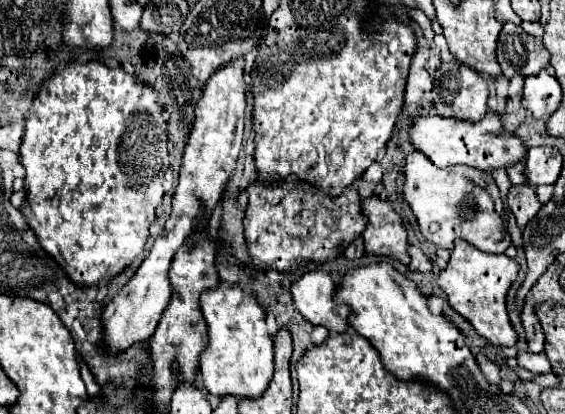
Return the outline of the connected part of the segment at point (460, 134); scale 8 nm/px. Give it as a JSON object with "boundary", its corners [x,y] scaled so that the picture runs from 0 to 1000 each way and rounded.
{"boundary":[[[864,268],[857,287],[850,287],[842,302],[825,297],[825,292],[807,292],[807,287],[786,287],[775,278],[736,283],[726,302],[726,345],[733,360],[747,365],[779,408],[814,394],[814,399],[832,399],[860,418],[881,403],[896,408],[910,399],[913,389],[924,389],[931,370],[920,331],[892,316],[885,283],[871,268]]]}

